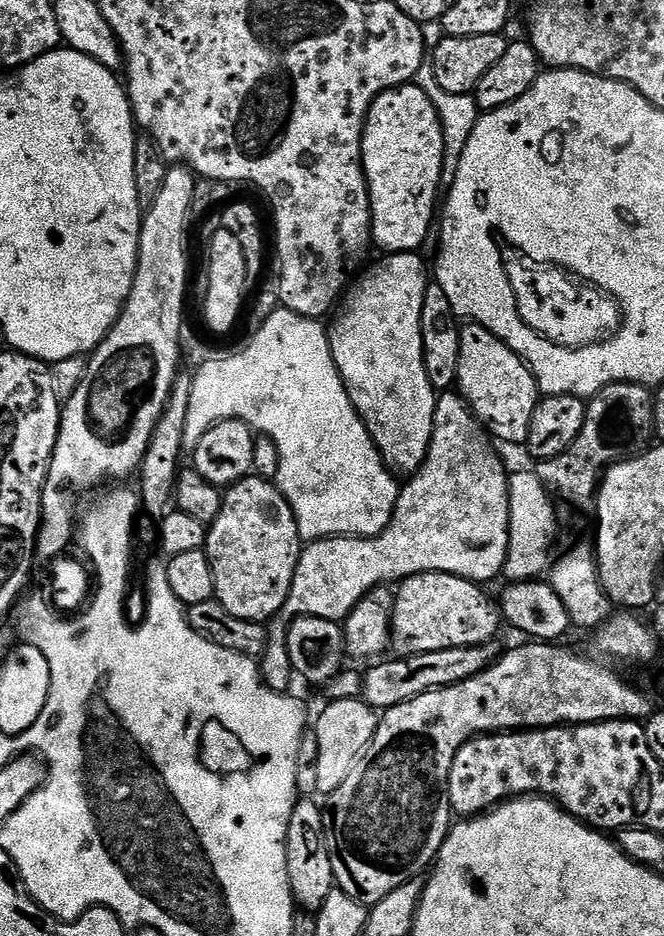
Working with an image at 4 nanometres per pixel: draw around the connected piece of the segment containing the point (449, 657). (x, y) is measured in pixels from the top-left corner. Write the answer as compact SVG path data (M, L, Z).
M494 639L486 641L485 644L475 644L465 648L434 650L417 656L391 658L392 660L381 659L371 665L373 668L369 672L363 673L362 699L374 709L387 710L410 698L418 698L418 694L433 692L436 688L449 688L458 682L474 678L479 672L486 670L500 659L502 655L500 643L499 639Z

